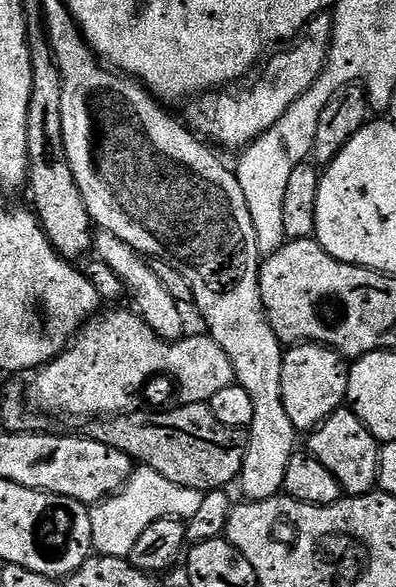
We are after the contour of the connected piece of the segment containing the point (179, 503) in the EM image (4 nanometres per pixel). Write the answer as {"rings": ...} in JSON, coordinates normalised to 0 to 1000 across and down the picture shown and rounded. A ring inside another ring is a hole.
{"rings":[[[366,796],[341,797],[323,823],[303,835],[235,862],[232,884],[235,940],[260,949],[326,951],[333,932],[354,920],[354,911],[417,881],[475,884],[505,871],[515,842],[503,833],[467,833],[444,823],[424,823],[414,809]]]}

